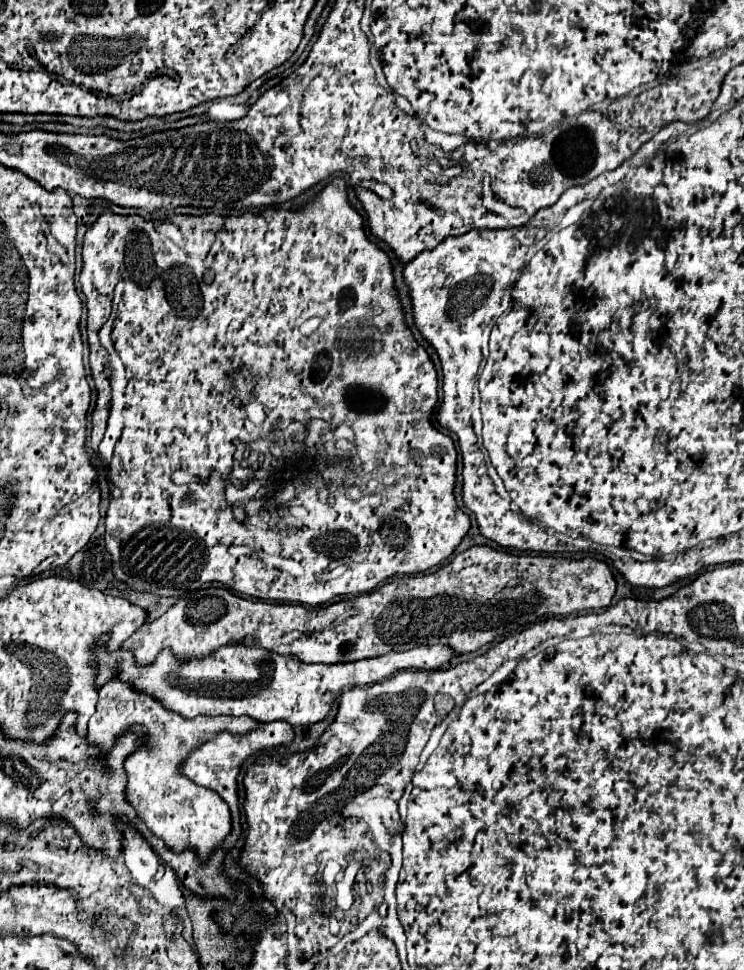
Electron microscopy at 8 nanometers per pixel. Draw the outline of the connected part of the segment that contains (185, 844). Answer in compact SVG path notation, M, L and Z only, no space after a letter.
M114 674L102 688L100 688L100 702L96 706L96 714L90 718L88 724L88 742L96 748L100 746L100 752L110 752L114 742L122 736L128 734L132 730L132 726L144 726L146 734L142 738L138 738L138 744L134 748L134 752L124 760L124 770L128 776L128 784L126 784L126 800L130 806L134 806L138 818L150 828L150 832L158 838L164 840L164 844L174 852L174 854L182 854L184 850L194 850L196 858L200 860L200 864L206 864L214 850L226 840L226 836L232 832L232 814L230 808L224 800L220 800L218 792L204 788L204 786L196 786L196 782L192 782L190 778L186 778L184 774L180 774L182 762L186 762L186 758L198 750L204 742L210 742L212 738L216 738L222 730L228 730L230 734L248 734L250 730L256 730L260 726L260 722L254 722L248 716L216 716L216 718L208 718L208 716L196 716L196 718L184 718L178 712L172 712L168 708L164 708L164 704L160 700L156 700L154 696L136 690L130 682L122 680L118 674Z

